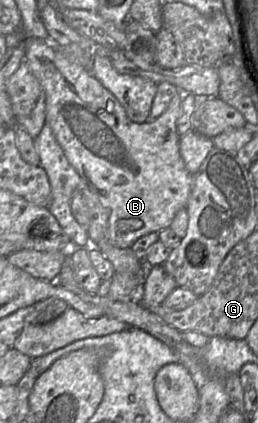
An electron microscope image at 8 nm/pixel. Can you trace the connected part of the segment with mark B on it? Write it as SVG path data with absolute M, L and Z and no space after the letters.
M23 39L25 59L46 94L46 118L69 163L109 209L108 240L118 248L131 248L136 240L170 227L176 213L186 207L193 174L188 172L180 153L177 132L184 92L179 91L165 112L153 121L131 121L114 95L83 66L62 55L44 39Z

